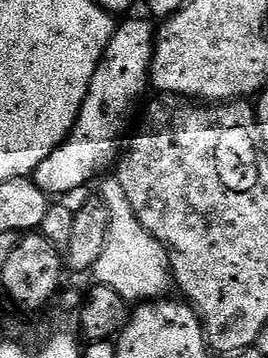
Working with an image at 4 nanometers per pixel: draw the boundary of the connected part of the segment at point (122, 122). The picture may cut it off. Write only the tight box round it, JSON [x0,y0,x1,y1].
[30,17,156,198]

